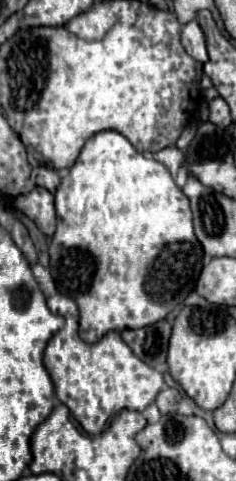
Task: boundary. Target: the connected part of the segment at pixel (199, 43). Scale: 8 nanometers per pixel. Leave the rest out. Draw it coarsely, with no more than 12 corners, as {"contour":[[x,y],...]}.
{"contour":[[197,21],[181,31],[181,43],[193,59],[207,59],[205,35]]}

